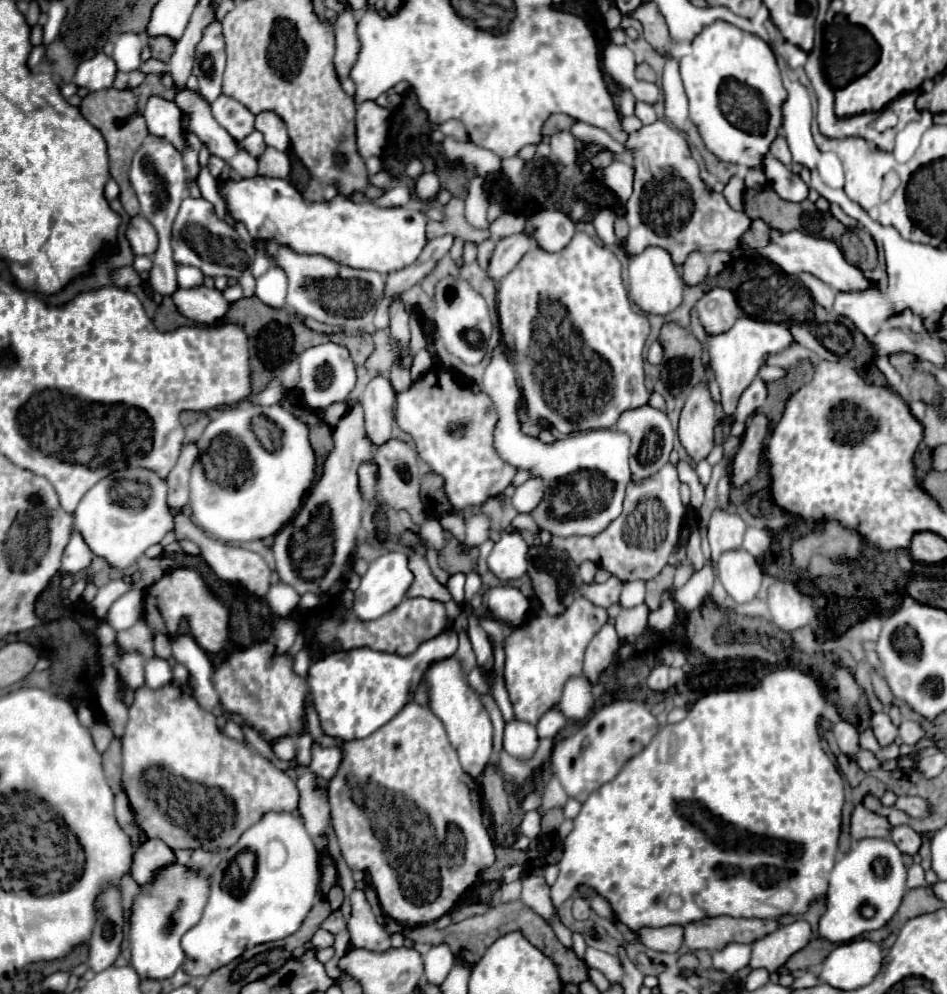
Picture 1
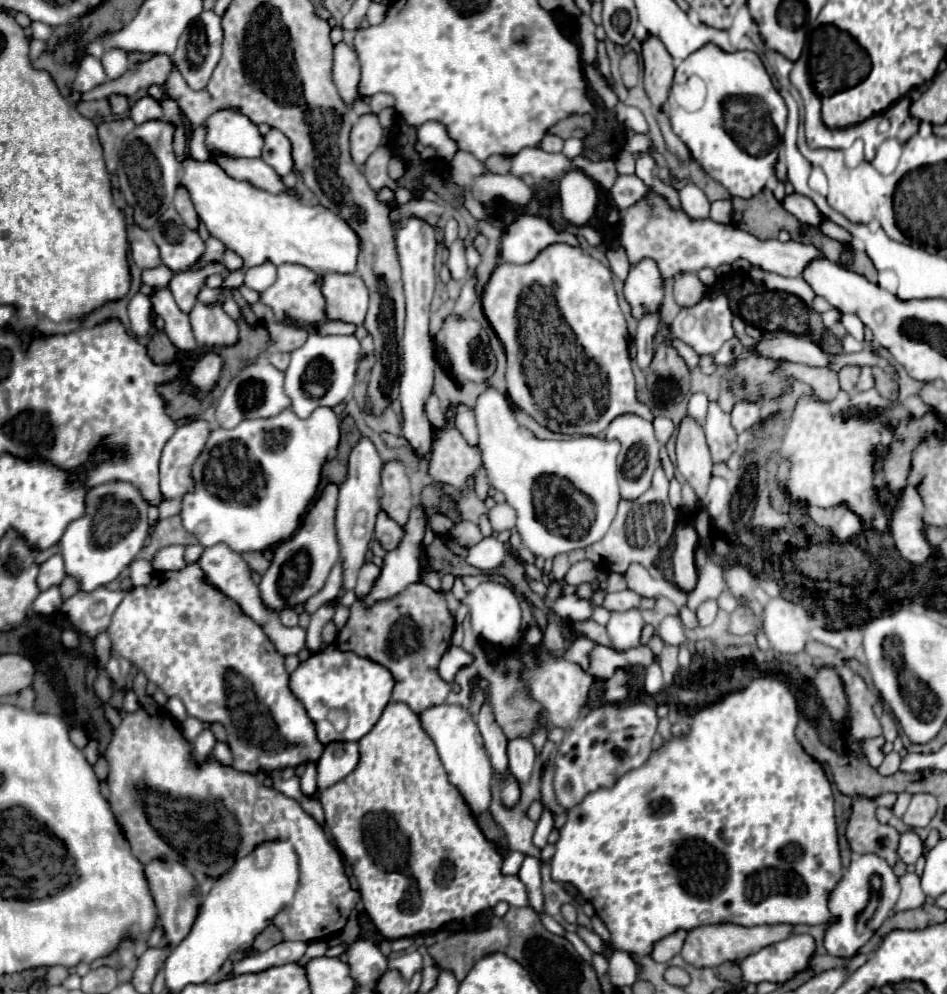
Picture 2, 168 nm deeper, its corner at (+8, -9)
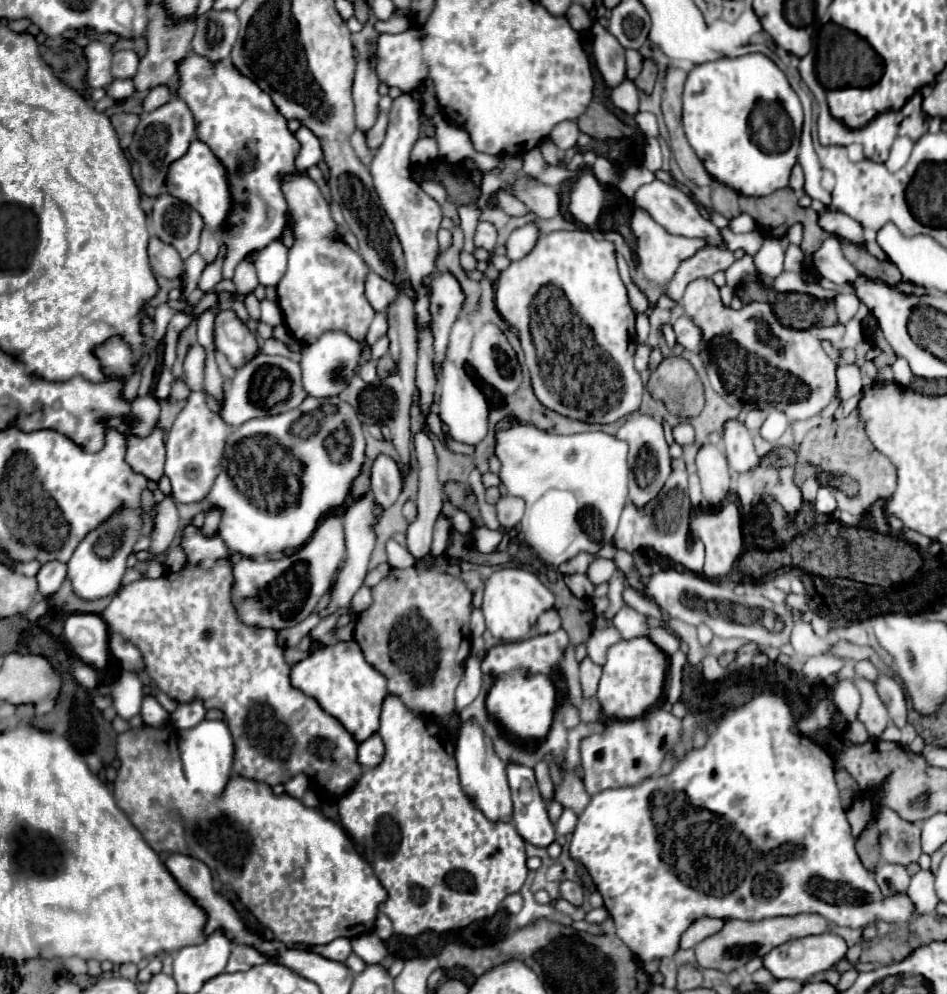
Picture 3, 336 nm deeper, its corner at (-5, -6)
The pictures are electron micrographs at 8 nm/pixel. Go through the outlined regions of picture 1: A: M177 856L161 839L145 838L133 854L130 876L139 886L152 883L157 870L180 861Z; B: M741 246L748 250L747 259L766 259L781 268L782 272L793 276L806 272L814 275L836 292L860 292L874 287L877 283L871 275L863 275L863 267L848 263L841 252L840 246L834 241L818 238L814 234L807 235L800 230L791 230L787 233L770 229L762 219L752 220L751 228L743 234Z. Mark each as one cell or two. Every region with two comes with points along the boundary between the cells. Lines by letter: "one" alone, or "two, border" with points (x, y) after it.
A: one
B: one

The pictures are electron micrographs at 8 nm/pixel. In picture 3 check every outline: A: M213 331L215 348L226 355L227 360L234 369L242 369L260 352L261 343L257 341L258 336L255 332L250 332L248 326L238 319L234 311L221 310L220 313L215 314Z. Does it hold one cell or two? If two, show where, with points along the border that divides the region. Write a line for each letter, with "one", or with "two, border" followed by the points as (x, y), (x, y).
A: one

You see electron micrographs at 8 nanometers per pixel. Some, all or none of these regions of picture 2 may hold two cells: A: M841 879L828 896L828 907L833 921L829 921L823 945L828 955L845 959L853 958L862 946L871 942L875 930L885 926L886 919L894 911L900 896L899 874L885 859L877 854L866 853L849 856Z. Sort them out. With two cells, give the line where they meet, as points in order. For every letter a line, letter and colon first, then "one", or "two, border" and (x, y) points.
A: one

